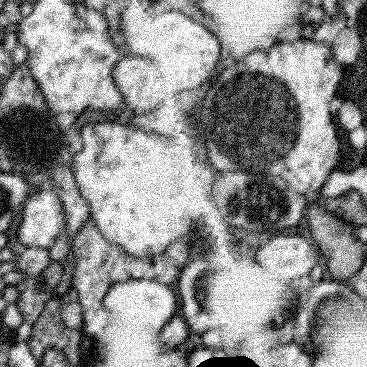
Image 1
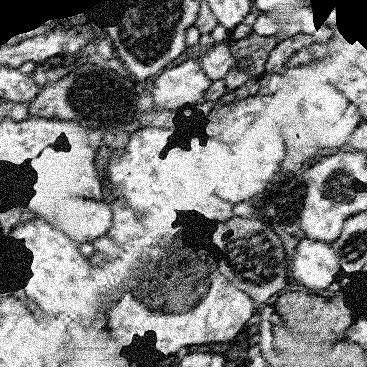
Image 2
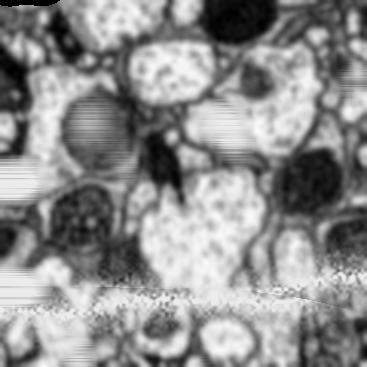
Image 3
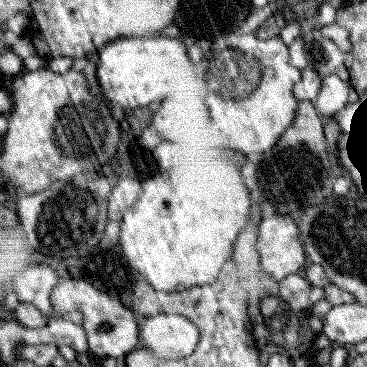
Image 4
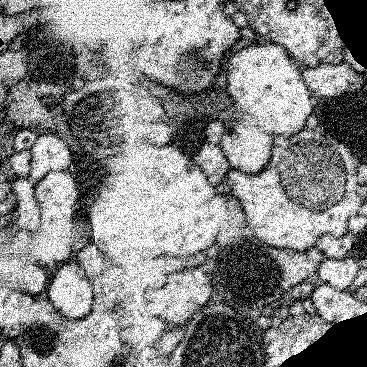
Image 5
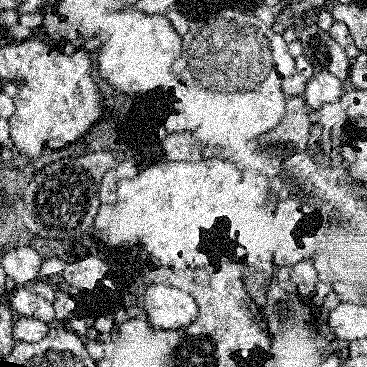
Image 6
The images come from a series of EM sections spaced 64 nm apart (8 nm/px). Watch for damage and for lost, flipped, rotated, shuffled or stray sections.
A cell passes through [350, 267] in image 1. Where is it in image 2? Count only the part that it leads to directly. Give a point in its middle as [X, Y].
[314, 317]

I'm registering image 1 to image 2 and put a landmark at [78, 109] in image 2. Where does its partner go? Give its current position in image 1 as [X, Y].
[36, 115]

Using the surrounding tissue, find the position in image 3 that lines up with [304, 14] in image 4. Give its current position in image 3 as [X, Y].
[329, 26]

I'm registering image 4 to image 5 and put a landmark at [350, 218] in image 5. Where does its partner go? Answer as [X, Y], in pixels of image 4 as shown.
[287, 61]

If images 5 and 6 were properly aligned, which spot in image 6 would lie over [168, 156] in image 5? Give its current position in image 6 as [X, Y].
[151, 176]

